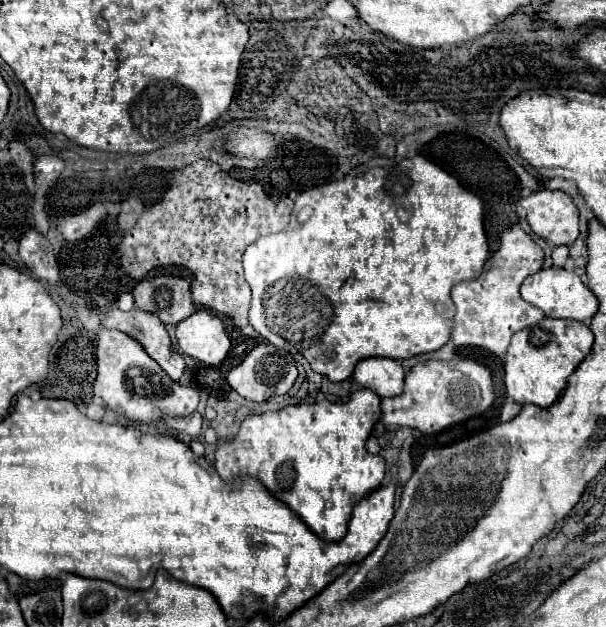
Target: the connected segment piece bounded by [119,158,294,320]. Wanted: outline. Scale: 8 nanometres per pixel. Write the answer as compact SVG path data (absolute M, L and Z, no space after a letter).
M201 158L181 170L171 172L169 184L171 188L165 192L163 200L153 206L147 206L137 224L125 232L123 242L119 246L123 270L131 278L141 280L155 266L185 266L193 272L191 298L195 304L227 314L235 320L245 320L249 312L251 290L243 278L241 256L245 248L259 236L281 232L283 228L287 228L294 202L288 196L276 202L265 198L261 184L235 180L209 158Z

